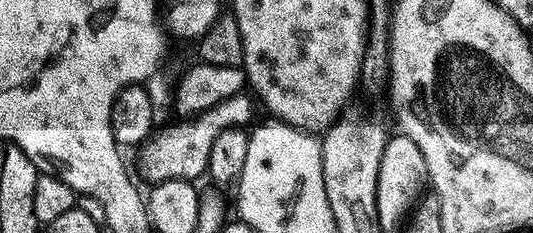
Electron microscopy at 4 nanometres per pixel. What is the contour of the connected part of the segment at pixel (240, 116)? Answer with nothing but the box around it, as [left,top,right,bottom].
[145,95,250,182]

